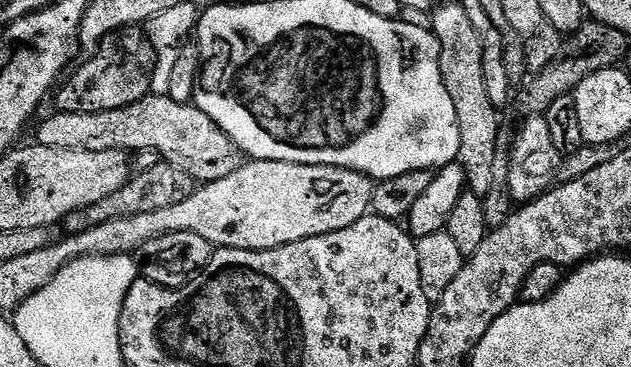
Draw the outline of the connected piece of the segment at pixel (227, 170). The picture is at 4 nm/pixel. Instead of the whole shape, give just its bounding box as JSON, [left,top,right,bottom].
[37,93,244,184]

